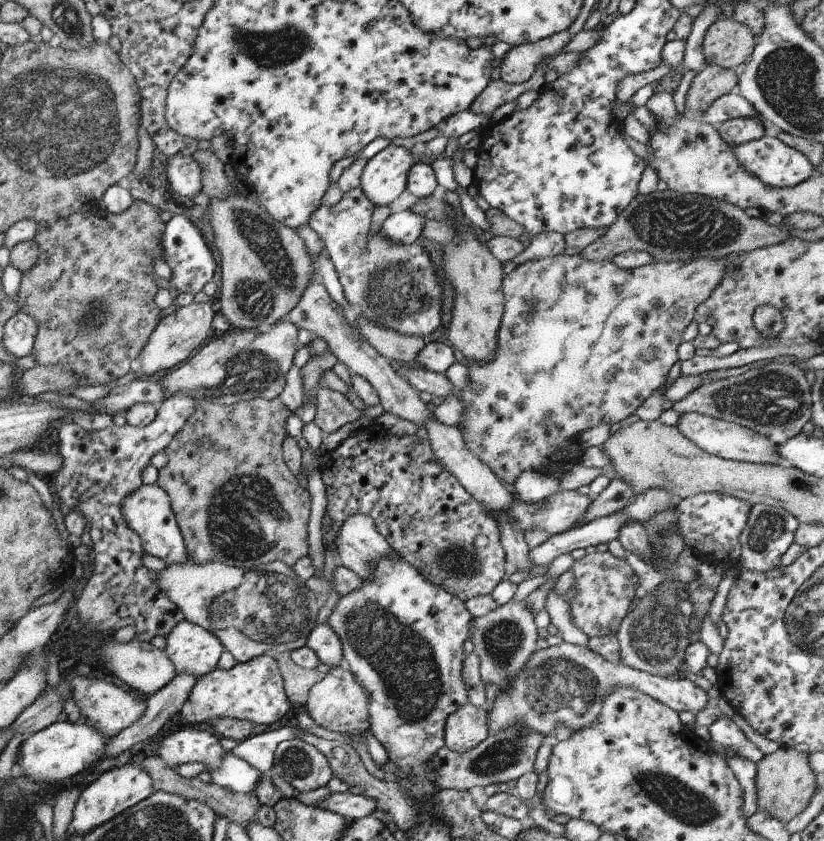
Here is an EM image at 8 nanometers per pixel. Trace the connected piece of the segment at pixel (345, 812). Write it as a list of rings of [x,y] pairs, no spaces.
[[[350,792],[330,793],[322,802],[316,804],[316,807],[330,810],[330,812],[340,814],[346,820],[352,821],[366,818],[377,809],[377,806],[378,804],[372,798],[365,795],[356,796],[356,794],[350,794]]]

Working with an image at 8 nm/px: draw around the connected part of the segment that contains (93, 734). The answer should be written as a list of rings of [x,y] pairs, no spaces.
[[[83,721],[54,722],[44,730],[24,737],[20,746],[18,763],[21,764],[23,776],[51,786],[66,778],[73,779],[84,770],[96,765],[100,759],[104,759],[108,742],[110,738],[106,738],[106,734],[102,736],[98,730],[94,730]]]

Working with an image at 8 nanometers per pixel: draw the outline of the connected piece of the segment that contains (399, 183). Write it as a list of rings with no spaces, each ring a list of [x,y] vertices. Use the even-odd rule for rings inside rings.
[[[389,145],[366,162],[361,188],[374,207],[388,206],[407,189],[408,172],[416,160],[402,146]]]

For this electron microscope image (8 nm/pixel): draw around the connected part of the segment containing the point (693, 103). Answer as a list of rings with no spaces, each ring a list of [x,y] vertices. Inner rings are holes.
[[[706,64],[690,84],[686,108],[705,112],[716,98],[735,92],[738,80],[738,70]]]

